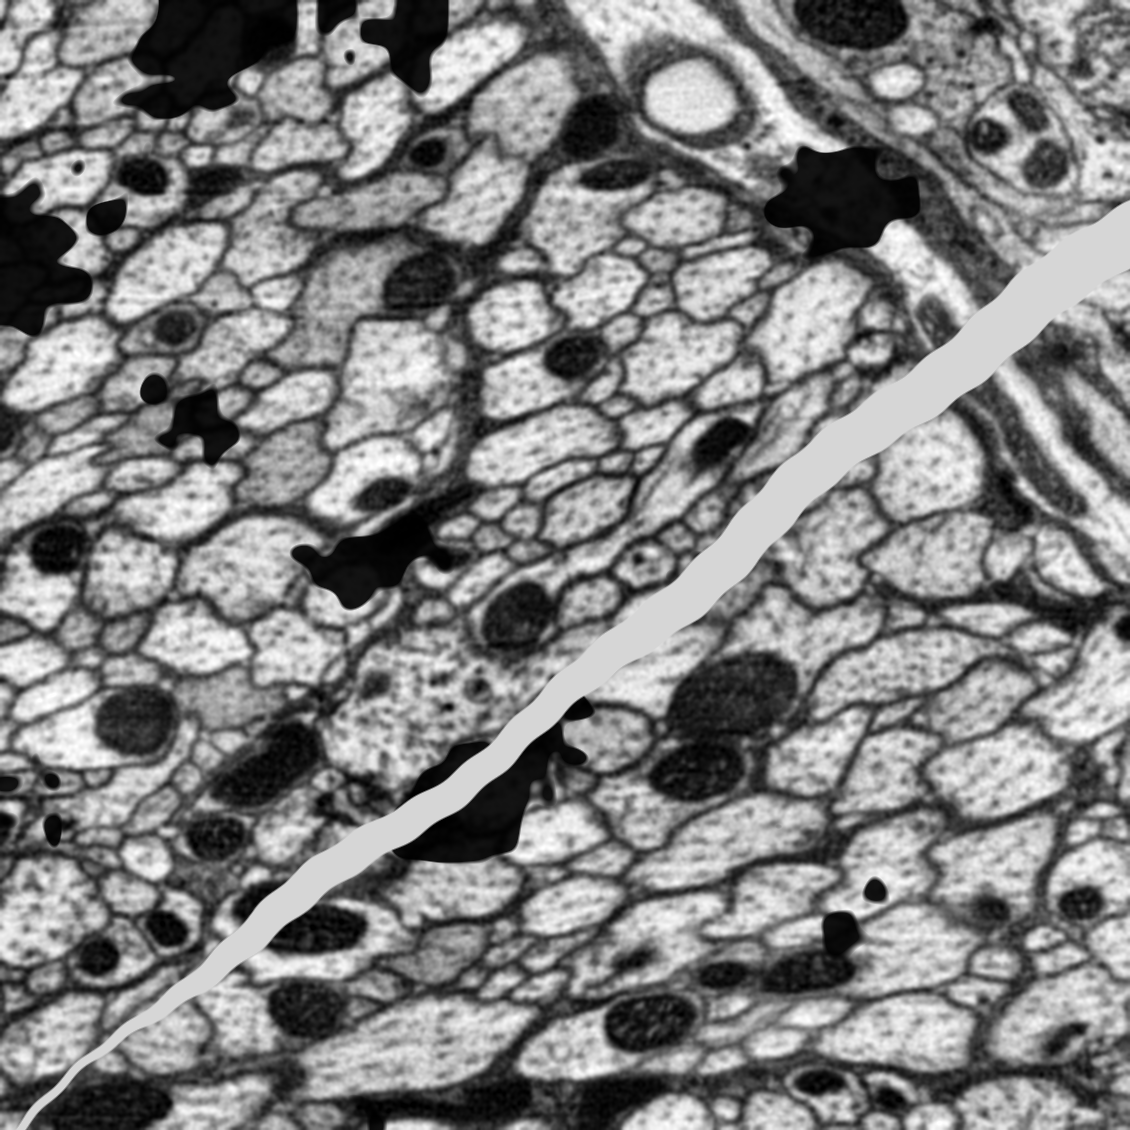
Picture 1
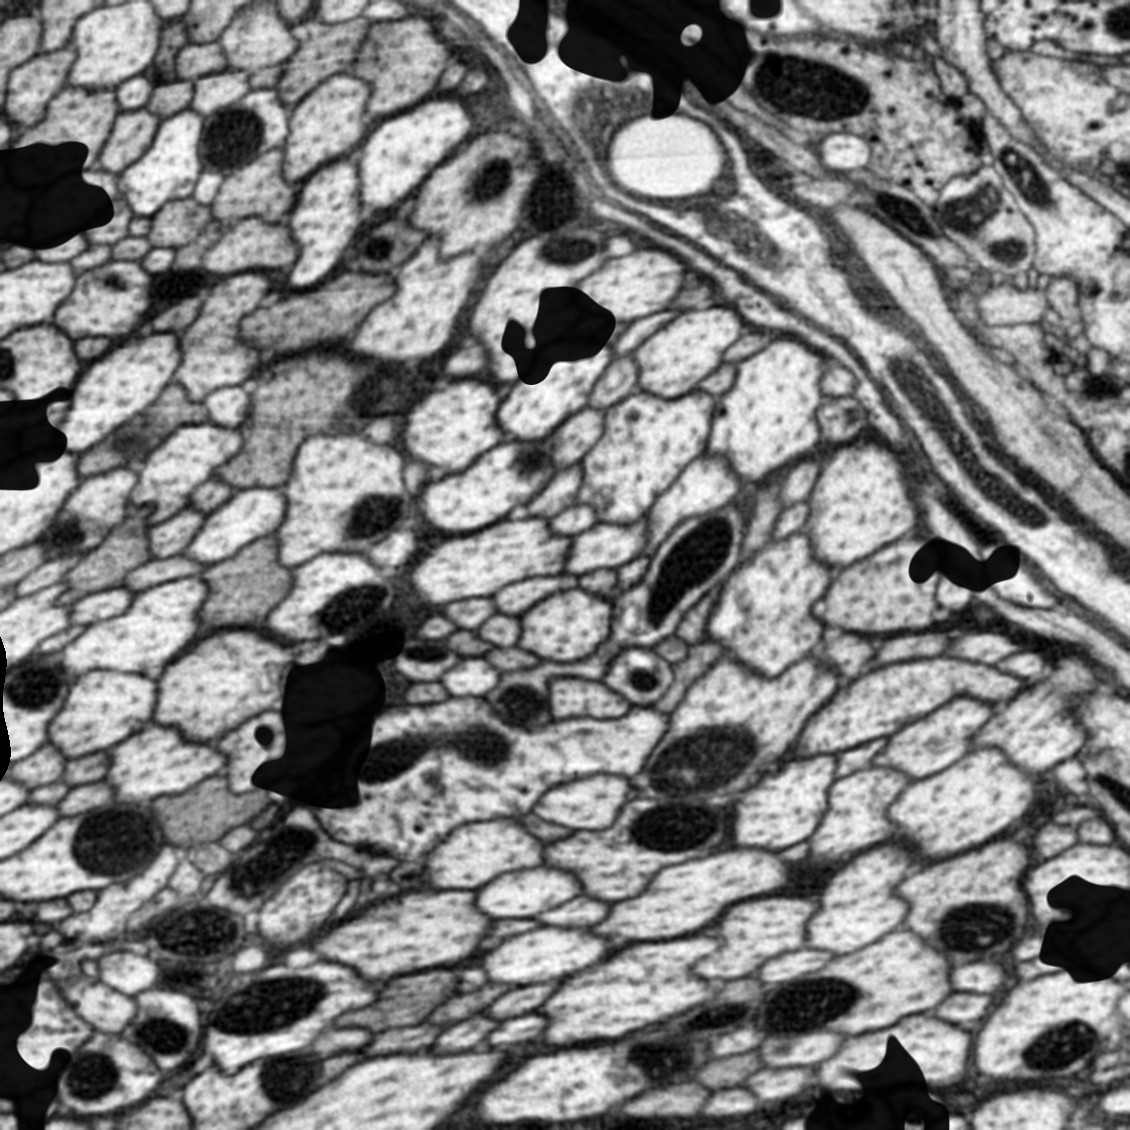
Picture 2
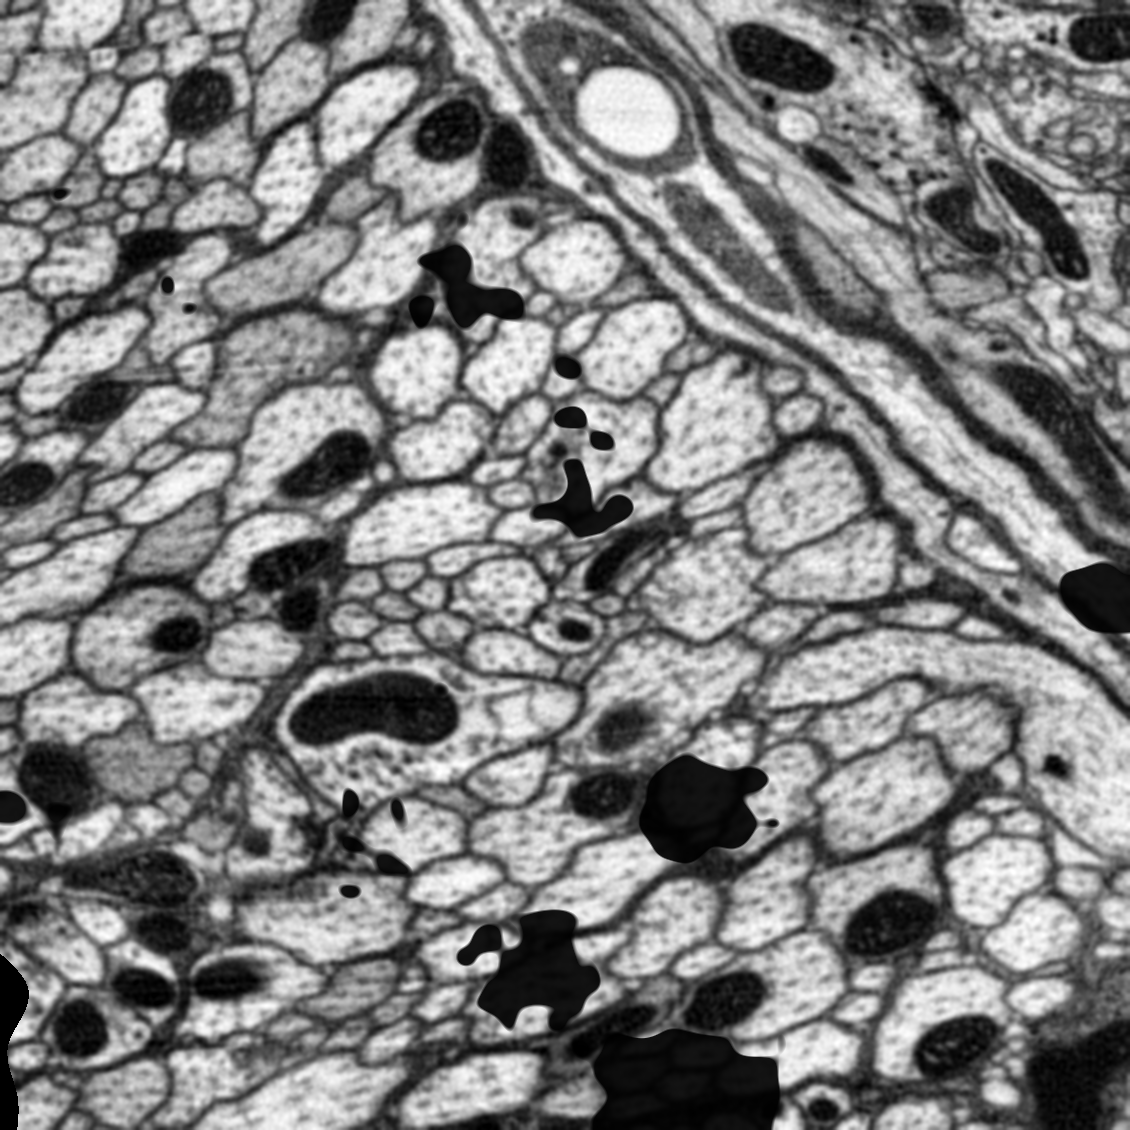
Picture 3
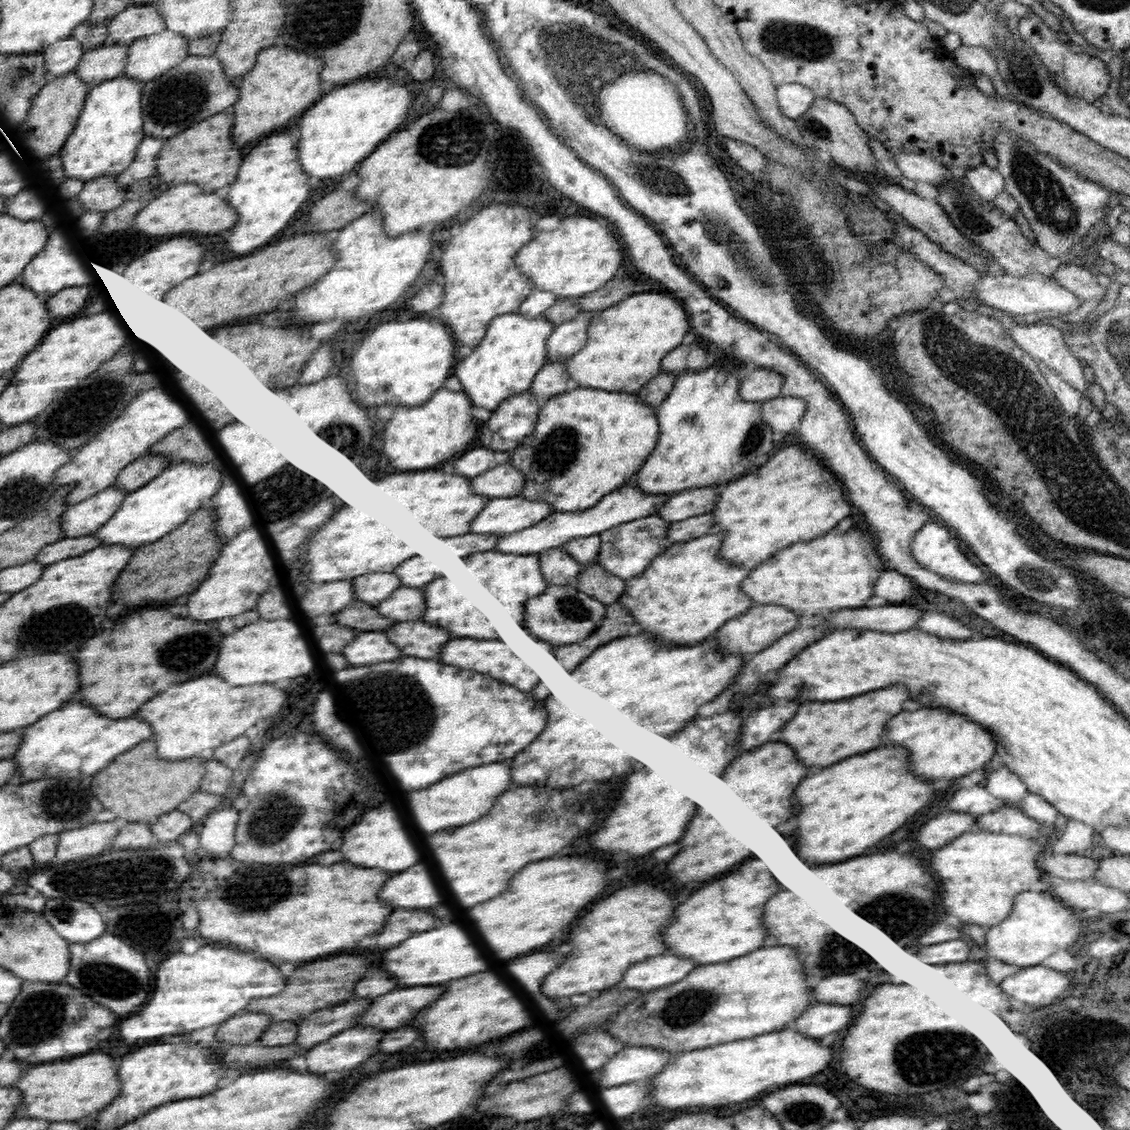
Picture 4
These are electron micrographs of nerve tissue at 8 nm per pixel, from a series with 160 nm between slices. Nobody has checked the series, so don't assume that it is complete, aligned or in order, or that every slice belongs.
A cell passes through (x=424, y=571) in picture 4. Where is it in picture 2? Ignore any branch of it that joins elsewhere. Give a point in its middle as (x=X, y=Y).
(x=521, y=597)

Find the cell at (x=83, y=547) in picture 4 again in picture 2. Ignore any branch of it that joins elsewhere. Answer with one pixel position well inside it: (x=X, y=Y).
(x=158, y=571)

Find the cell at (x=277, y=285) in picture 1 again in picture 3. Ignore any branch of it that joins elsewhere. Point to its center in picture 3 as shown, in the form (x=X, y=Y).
(x=195, y=365)

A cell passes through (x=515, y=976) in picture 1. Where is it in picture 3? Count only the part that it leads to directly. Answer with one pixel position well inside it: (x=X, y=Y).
(x=385, y=1043)

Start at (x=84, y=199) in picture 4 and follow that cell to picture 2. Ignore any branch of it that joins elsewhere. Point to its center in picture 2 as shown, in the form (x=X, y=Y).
(x=177, y=224)

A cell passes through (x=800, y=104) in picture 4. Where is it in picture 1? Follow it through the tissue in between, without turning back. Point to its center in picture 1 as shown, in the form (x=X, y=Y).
(x=897, y=82)

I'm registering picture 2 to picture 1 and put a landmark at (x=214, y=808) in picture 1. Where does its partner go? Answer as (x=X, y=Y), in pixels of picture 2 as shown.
(x=212, y=911)

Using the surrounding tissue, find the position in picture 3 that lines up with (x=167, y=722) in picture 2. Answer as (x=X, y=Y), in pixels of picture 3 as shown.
(x=103, y=656)

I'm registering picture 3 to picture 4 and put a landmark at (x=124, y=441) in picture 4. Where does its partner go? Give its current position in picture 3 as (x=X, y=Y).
(x=120, y=438)

